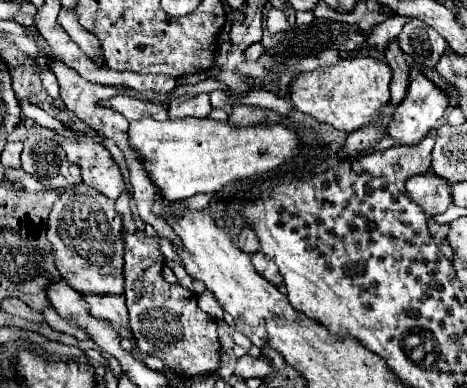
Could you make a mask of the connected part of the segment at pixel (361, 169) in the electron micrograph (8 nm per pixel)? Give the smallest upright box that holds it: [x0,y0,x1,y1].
[352,132,434,194]

